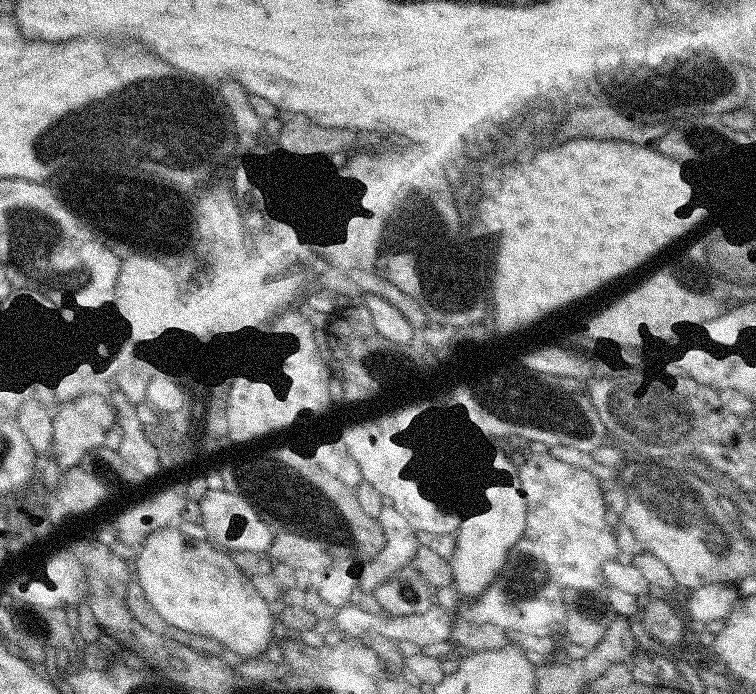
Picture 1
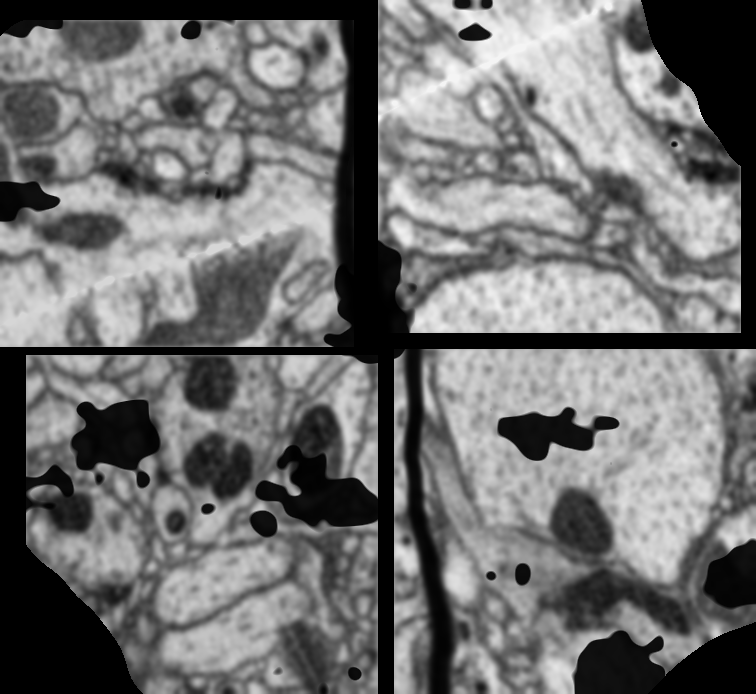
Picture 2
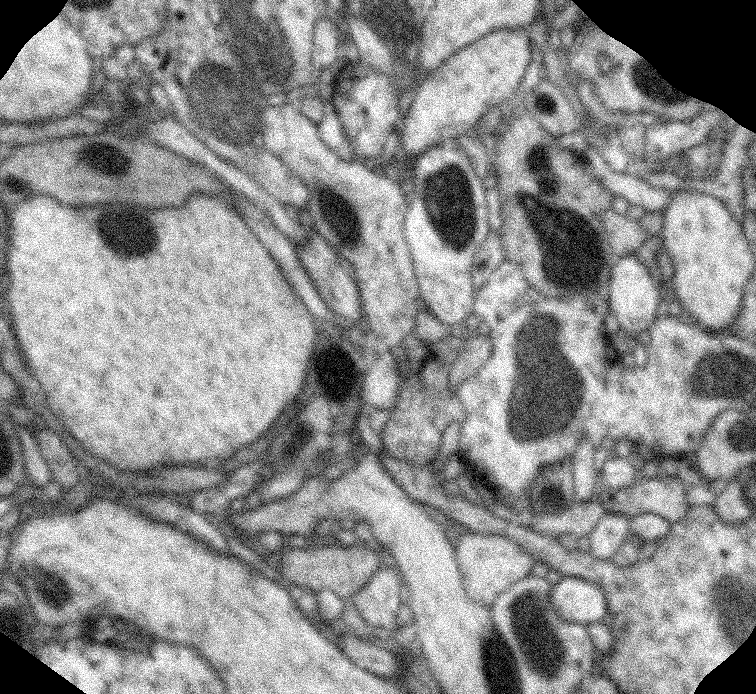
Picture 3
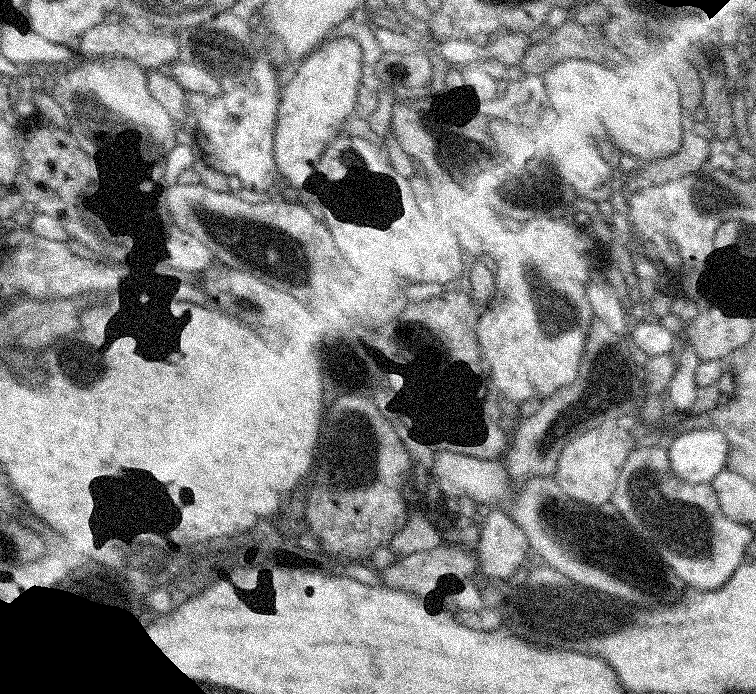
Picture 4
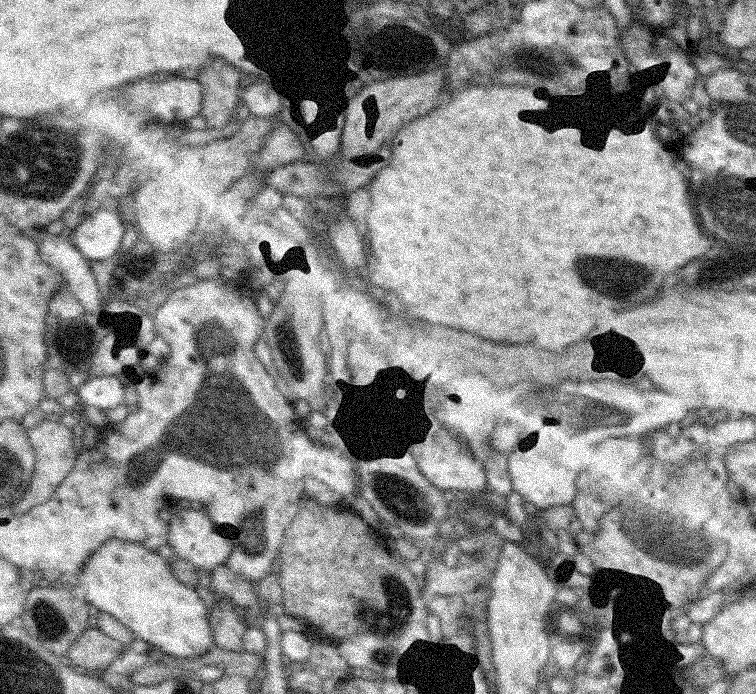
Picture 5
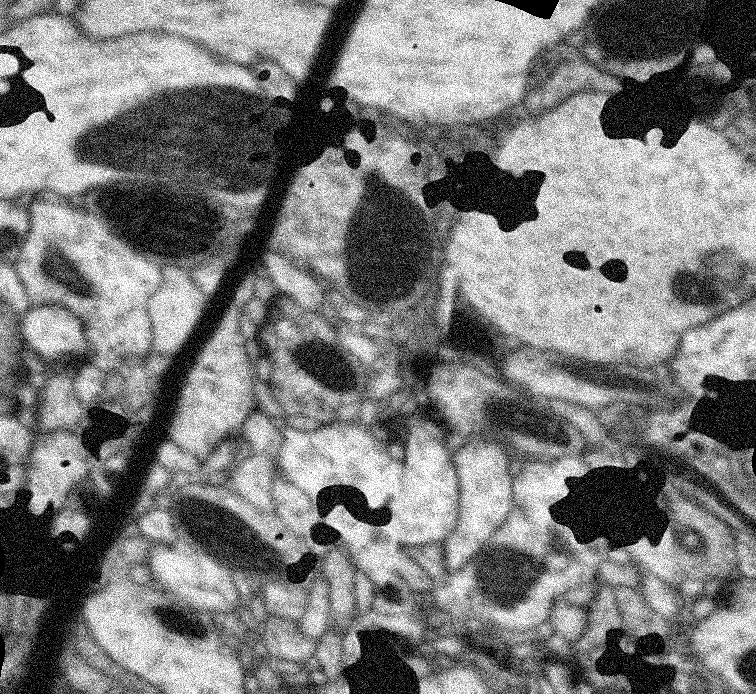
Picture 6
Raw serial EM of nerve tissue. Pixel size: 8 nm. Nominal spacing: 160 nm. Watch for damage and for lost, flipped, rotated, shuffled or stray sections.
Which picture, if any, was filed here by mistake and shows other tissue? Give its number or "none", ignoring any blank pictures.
none

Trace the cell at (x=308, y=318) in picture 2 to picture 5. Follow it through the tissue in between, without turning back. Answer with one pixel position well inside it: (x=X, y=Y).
(x=293, y=331)

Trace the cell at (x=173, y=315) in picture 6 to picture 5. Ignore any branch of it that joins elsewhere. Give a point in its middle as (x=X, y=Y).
(x=167, y=214)

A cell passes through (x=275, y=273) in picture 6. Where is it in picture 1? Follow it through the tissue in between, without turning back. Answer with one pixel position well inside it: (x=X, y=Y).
(x=390, y=322)

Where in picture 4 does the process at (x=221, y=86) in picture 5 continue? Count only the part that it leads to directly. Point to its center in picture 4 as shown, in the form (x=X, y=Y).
(x=503, y=545)

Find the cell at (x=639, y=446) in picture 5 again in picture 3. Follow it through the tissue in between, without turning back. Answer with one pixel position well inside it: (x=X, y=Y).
(x=359, y=212)

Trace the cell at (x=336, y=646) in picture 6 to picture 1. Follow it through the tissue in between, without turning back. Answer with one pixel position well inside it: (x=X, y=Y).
(x=403, y=540)

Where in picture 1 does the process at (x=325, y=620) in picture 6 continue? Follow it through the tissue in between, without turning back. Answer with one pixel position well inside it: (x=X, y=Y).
(x=335, y=586)

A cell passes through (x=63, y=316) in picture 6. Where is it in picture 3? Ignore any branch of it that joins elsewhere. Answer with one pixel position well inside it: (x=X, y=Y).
(x=574, y=598)

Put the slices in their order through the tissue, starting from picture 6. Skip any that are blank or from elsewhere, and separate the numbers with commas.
6, 1, 4, 3, 2, 5

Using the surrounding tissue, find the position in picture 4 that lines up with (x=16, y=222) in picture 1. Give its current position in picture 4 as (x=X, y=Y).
(x=705, y=536)

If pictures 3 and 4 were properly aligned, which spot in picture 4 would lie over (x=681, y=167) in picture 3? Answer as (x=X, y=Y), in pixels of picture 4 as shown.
(x=553, y=55)

